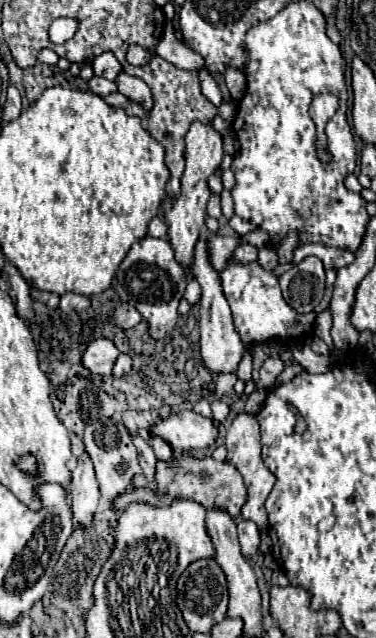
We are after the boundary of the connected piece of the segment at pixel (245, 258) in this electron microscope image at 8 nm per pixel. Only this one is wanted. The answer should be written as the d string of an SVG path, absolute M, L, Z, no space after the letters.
M243 244L235 250L233 254L233 260L239 262L239 264L251 264L257 260L257 248L255 246L249 246L249 244Z

